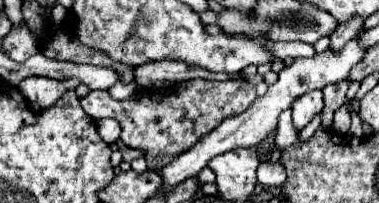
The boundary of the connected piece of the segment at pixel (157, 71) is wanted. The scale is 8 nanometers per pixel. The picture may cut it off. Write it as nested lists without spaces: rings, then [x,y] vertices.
[[[159,60],[159,62],[147,62],[135,68],[135,80],[137,86],[149,88],[157,82],[183,82],[193,78],[205,78],[205,80],[237,80],[257,74],[255,66],[247,66],[241,74],[227,74],[227,72],[209,72],[199,66],[185,64],[181,60]]]

